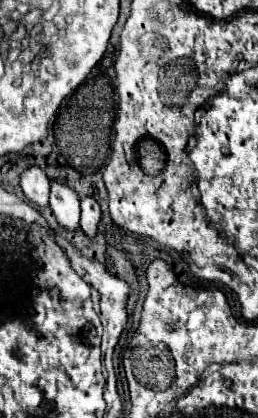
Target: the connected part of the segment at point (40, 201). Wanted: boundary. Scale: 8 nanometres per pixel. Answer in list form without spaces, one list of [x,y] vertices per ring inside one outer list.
[[[32,166],[28,168],[22,178],[20,178],[20,186],[24,190],[24,196],[38,208],[46,208],[48,206],[48,194],[50,194],[50,180],[46,178],[46,174]]]

